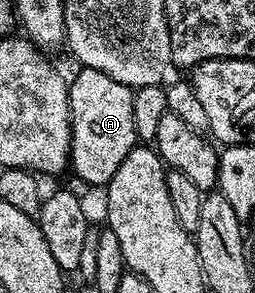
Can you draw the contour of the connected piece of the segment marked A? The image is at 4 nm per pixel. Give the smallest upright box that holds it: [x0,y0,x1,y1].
[69,70,137,187]

